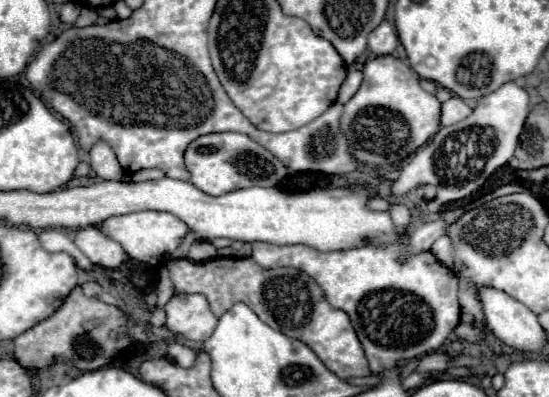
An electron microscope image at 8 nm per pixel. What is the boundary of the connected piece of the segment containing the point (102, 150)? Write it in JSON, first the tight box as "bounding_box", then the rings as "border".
{"bounding_box":[90,141,124,181],"border":[[[98,141],[90,149],[90,167],[94,169],[94,173],[100,179],[110,179],[110,181],[122,181],[124,179],[124,169],[116,161],[116,153],[104,141]]]}

